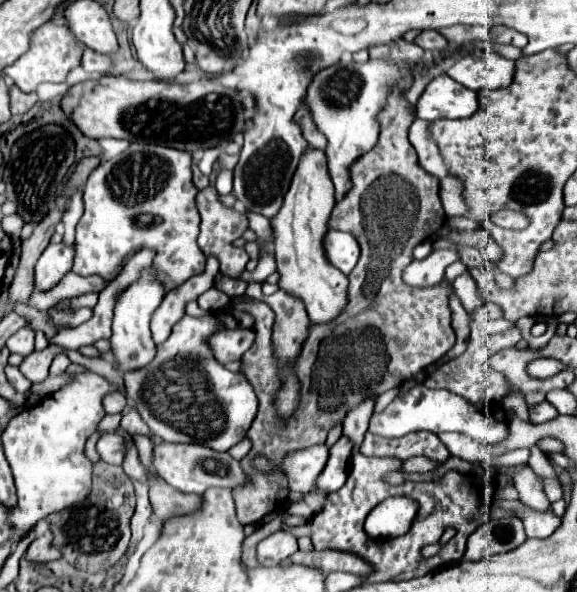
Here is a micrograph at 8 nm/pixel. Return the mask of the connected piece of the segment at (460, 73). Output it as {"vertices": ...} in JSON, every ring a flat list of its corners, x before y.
{"vertices":[[475,50,459,58,447,74,469,90,483,88,505,88,513,82,515,62,491,52,491,50]]}

